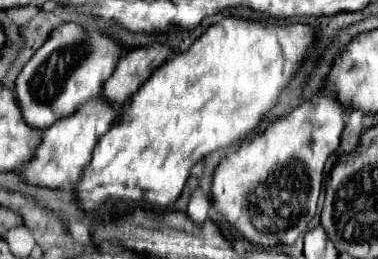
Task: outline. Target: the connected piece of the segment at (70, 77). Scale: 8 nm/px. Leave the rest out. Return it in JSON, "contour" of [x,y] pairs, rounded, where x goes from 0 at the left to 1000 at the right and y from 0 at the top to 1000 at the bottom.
{"contour":[[[196,89],[159,97],[132,151],[90,205],[42,305],[42,390],[69,483],[122,498],[138,467],[190,444],[222,390],[265,367],[275,313],[302,282],[323,181],[275,135],[217,143],[217,104]]]}

